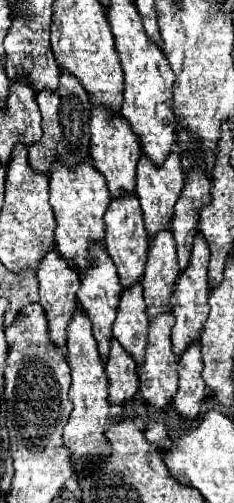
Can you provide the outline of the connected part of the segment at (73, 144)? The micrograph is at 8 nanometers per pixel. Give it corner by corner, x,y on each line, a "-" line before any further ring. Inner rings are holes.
62,69
60,73
60,87
56,91
40,91
38,97
38,107
42,113
42,139
34,145
28,147
28,161
36,171
48,173
50,163
54,159
60,159
62,163
76,165
84,155
88,155
88,143
90,143
90,133
88,133
88,109
90,109
90,99
88,93
84,91
82,83
68,71

